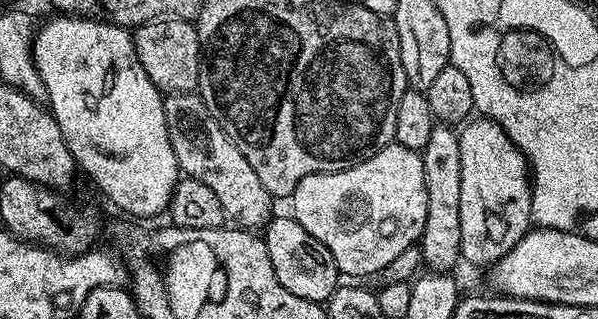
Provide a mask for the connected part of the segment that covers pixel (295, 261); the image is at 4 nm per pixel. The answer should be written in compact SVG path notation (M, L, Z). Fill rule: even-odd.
M291 215L273 216L262 236L270 263L274 263L274 275L278 275L278 283L302 299L327 302L342 277L334 263L334 255L330 255L330 251L326 251L326 247L322 247L322 243L318 243L318 239L314 239L314 235L310 235L310 231L306 231L306 227L302 227L302 223L298 223Z

